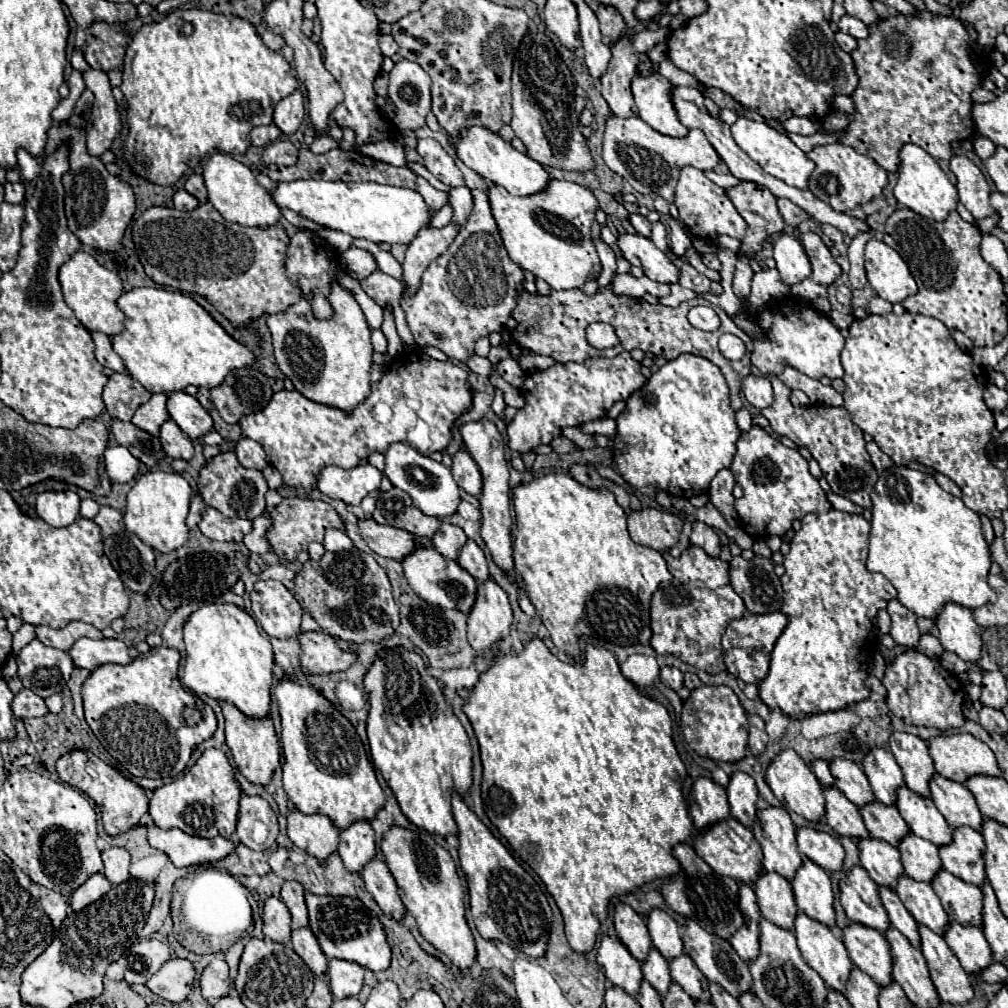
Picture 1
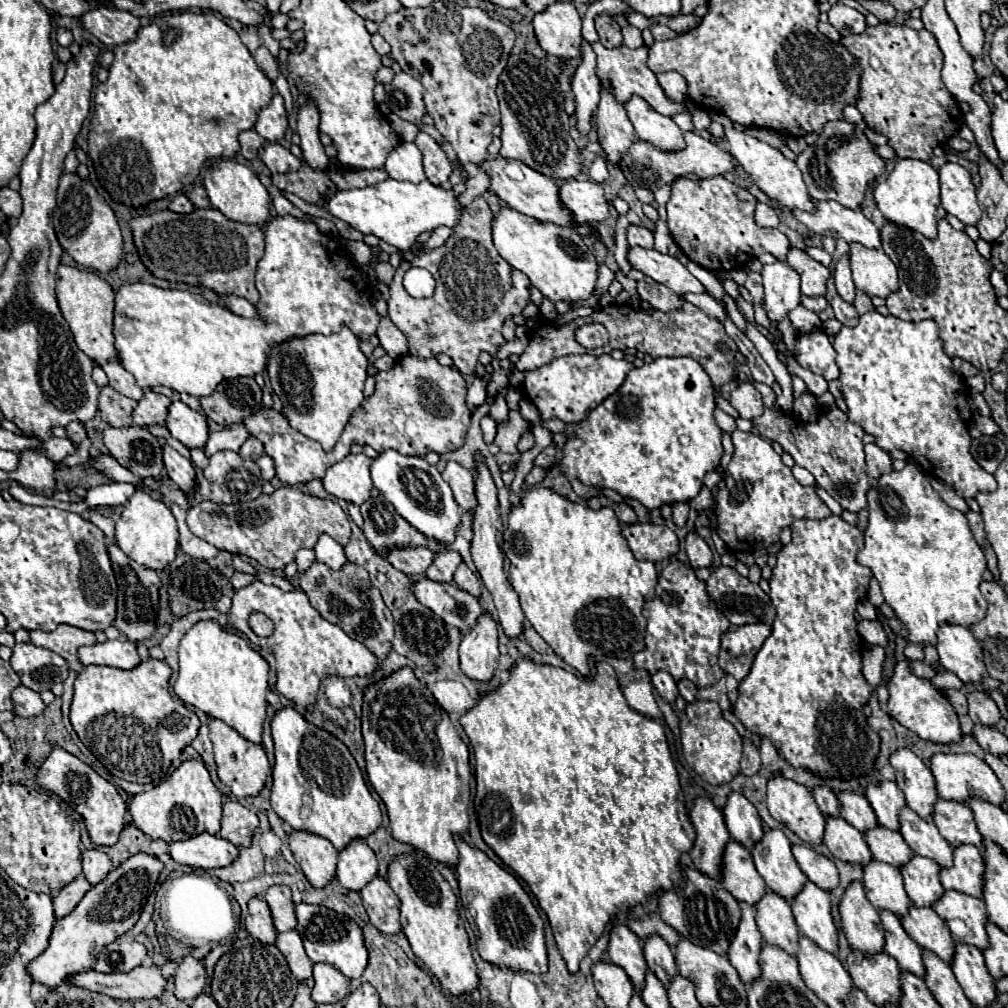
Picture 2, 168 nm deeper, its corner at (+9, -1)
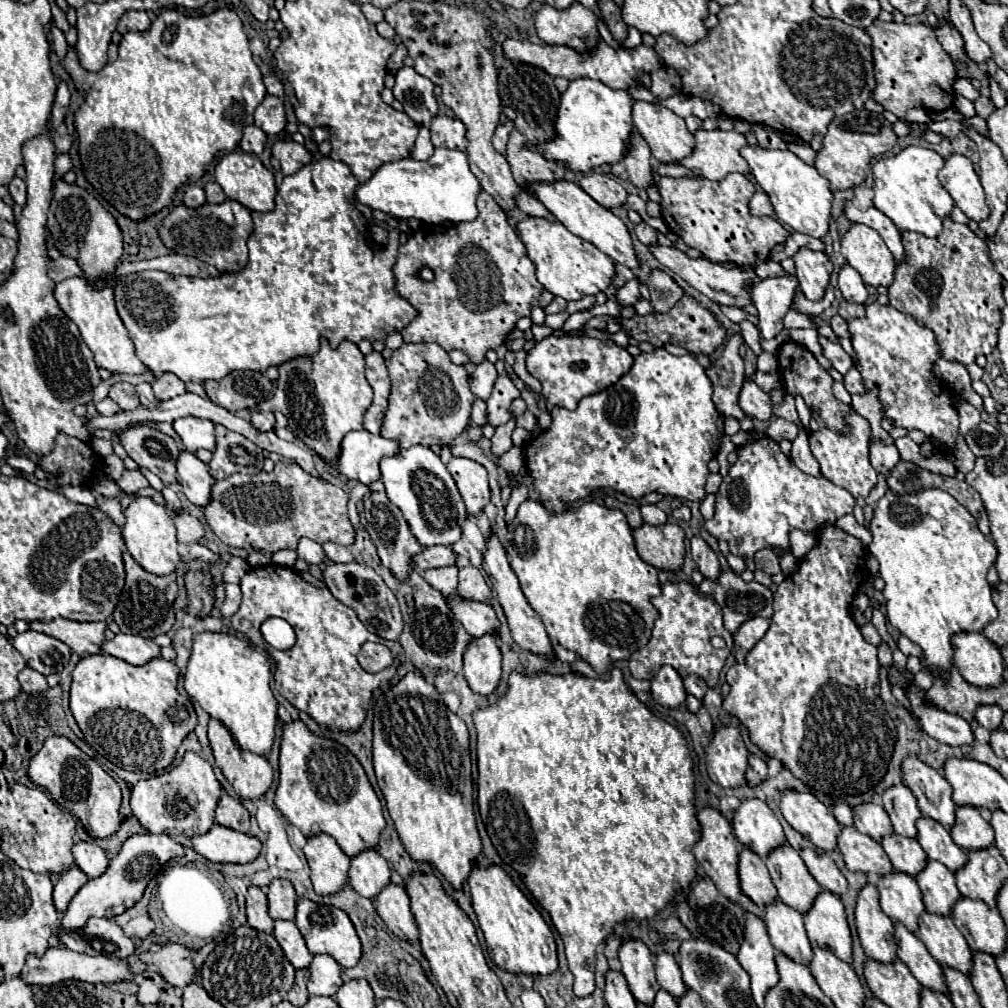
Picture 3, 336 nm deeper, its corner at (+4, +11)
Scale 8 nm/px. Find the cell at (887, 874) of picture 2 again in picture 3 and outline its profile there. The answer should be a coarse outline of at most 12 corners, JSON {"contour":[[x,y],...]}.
{"contour":[[891,870],[879,902],[891,920],[917,932],[925,910],[917,880]]}

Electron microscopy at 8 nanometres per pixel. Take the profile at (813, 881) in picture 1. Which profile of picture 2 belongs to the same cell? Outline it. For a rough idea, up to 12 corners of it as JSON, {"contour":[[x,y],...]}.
{"contour":[[806,882],[792,902],[802,936],[838,954],[830,896]]}

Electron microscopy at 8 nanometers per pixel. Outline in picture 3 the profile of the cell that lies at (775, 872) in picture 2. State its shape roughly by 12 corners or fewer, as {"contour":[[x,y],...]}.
{"contour":[[781,844],[765,856],[779,898],[805,914],[821,886],[799,850]]}

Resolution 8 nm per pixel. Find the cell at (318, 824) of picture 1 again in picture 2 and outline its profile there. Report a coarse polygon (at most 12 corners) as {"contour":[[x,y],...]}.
{"contour":[[294,830],[288,846],[308,882],[326,888],[336,876],[338,850]]}

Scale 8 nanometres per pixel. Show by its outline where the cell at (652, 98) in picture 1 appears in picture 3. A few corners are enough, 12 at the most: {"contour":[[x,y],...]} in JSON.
{"contour":[[635,100],[633,126],[659,162],[693,152],[685,120],[661,104]]}

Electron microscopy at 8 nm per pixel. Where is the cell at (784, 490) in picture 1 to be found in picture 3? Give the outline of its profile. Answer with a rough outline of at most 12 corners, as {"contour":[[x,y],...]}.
{"contour":[[765,432],[737,446],[705,528],[735,556],[853,512]]}

